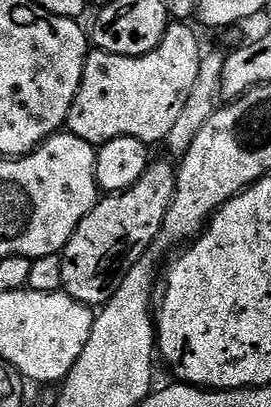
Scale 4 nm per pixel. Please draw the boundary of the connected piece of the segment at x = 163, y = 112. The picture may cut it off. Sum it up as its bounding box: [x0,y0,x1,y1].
[65,20,204,148]

